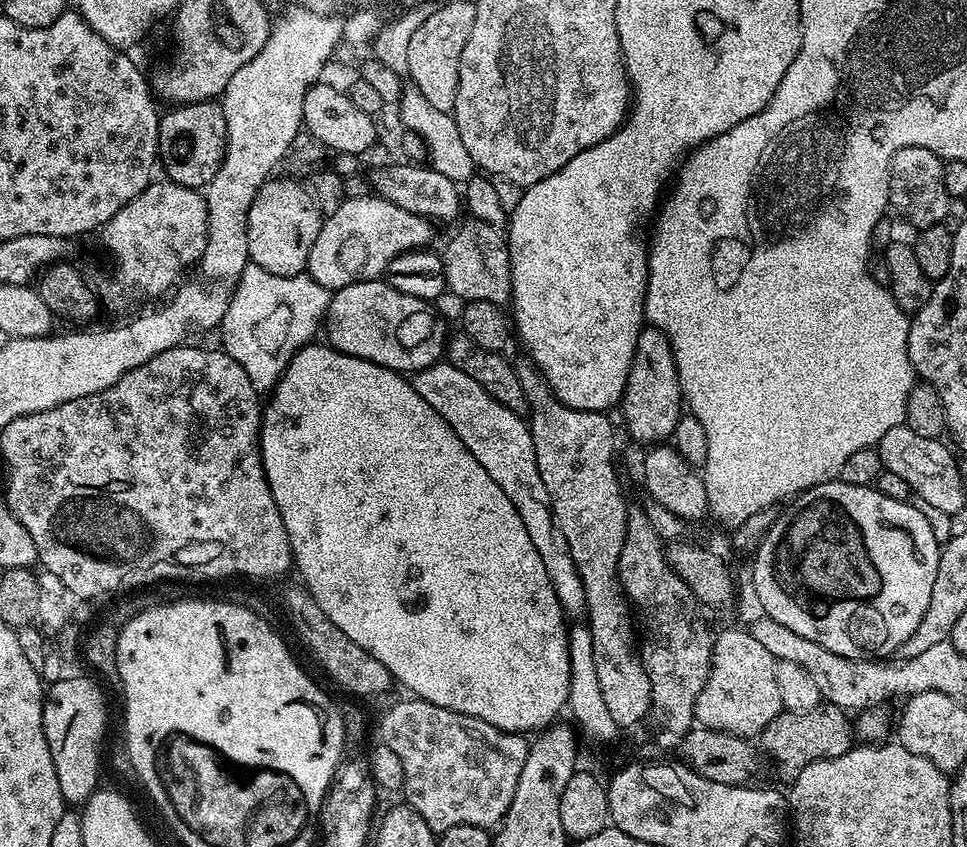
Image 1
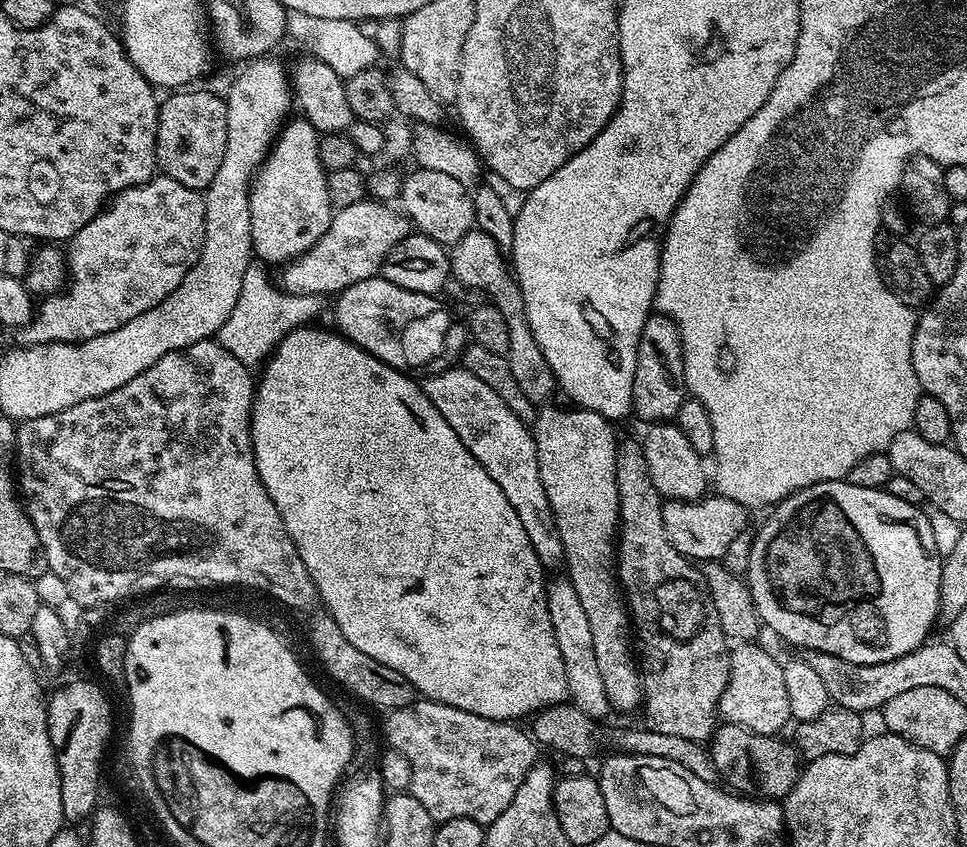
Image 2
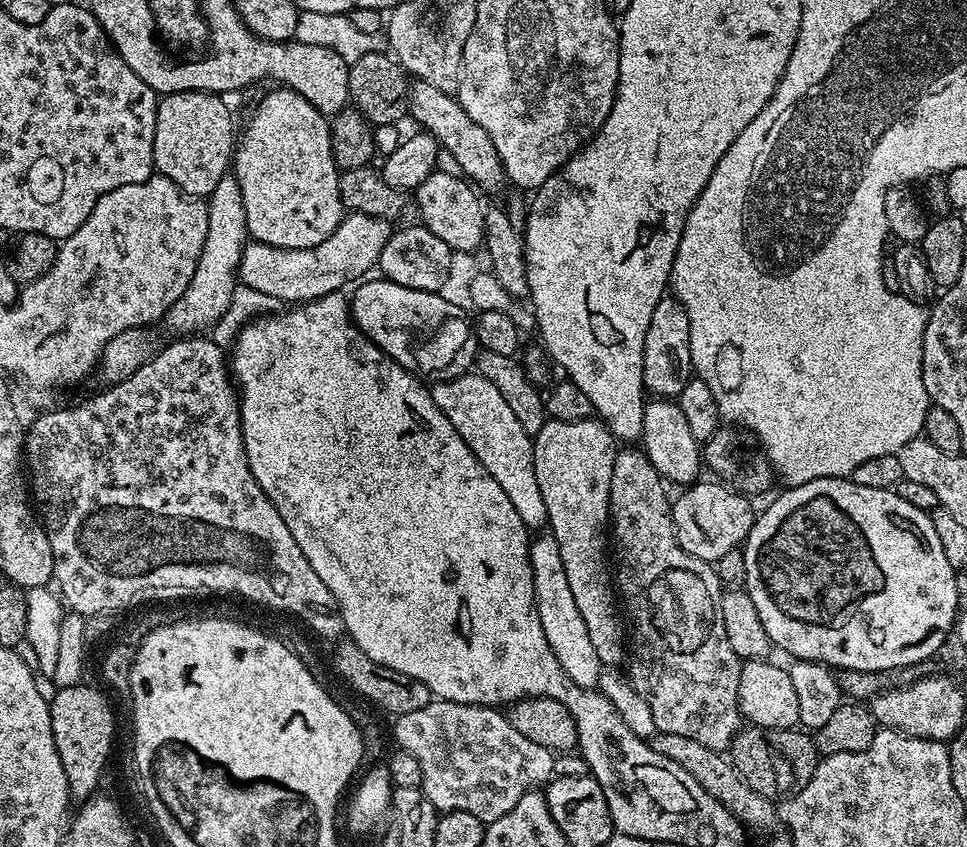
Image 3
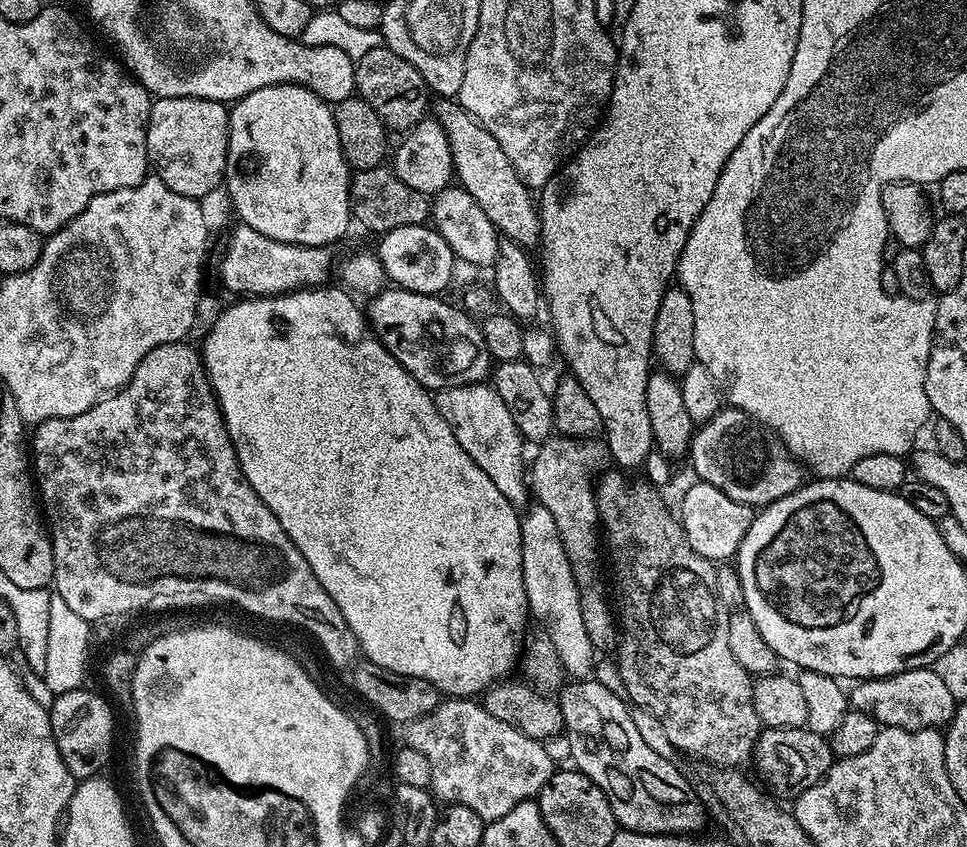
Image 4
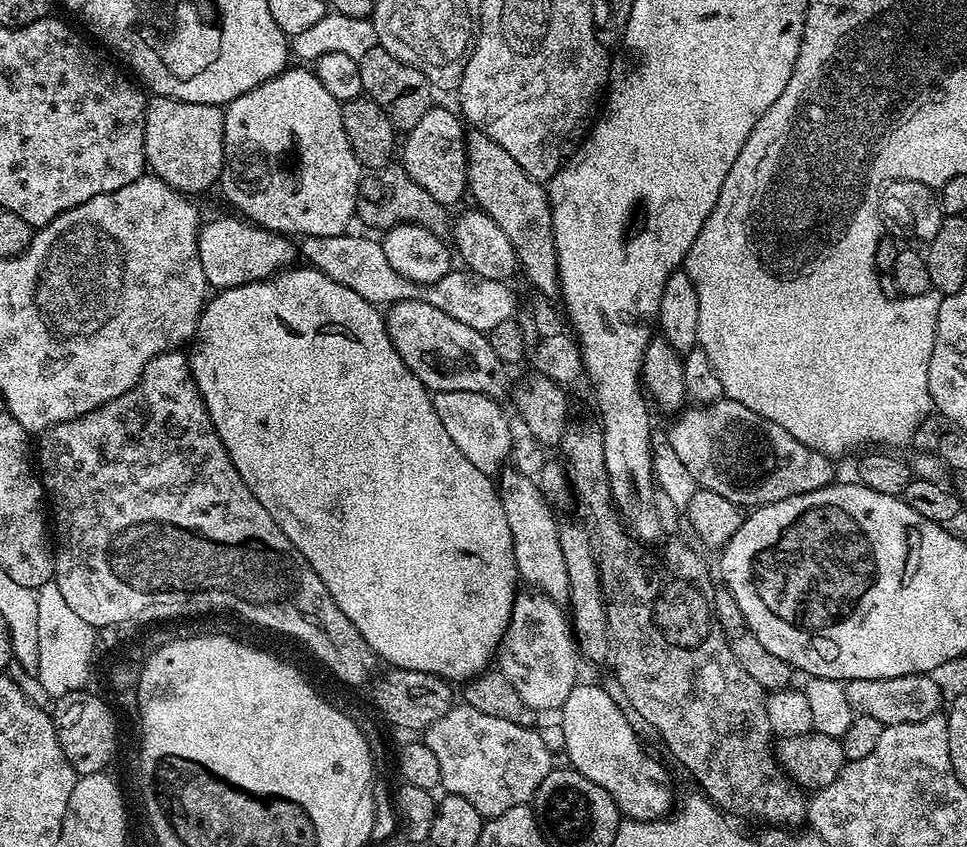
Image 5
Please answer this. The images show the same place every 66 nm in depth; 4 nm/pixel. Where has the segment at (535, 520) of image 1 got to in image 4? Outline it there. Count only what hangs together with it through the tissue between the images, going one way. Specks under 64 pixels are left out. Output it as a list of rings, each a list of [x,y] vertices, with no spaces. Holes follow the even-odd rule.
[[[491,383],[463,384],[453,388],[442,388],[435,393],[434,399],[442,418],[454,430],[454,438],[458,438],[458,446],[490,474],[490,482],[506,494],[510,503],[524,506],[530,500],[530,484],[526,479],[526,441],[521,436],[506,402],[496,393]]]

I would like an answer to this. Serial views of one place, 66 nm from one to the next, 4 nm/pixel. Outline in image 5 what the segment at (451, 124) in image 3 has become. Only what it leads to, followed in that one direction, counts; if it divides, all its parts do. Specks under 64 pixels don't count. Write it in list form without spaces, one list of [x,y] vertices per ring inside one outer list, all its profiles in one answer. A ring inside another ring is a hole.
[[[469,131],[466,136],[468,146],[468,192],[473,196],[475,207],[485,212],[498,226],[502,226],[502,234],[510,238],[510,246],[514,246],[519,271],[544,296],[560,296],[560,275],[558,274],[558,254],[552,237],[552,207],[548,201],[545,185],[541,181],[530,178],[498,142],[494,142],[484,132]]]

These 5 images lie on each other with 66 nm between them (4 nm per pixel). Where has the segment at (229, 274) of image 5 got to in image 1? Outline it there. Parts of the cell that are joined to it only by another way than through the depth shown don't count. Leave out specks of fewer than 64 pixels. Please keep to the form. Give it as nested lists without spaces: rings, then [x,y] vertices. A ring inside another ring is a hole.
[[[380,195],[349,196],[340,203],[338,210],[334,210],[334,214],[323,217],[318,238],[310,250],[307,275],[314,277],[322,286],[333,290],[350,286],[354,282],[383,277],[396,256],[427,249],[431,245],[428,243],[432,240],[432,228],[433,221],[418,214],[410,214],[410,210],[402,210],[402,206],[394,206],[394,202],[384,200]]]

